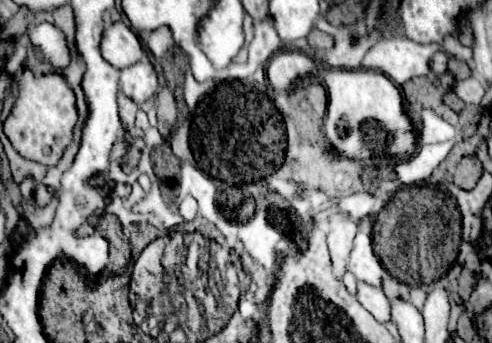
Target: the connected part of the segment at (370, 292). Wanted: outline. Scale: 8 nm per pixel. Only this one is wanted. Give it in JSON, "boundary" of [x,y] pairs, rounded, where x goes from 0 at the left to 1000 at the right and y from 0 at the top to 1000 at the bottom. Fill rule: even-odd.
{"boundary":[[[728,819],[728,878],[768,930],[768,936],[793,936],[793,889],[785,860],[772,837],[756,837],[748,825]]]}

